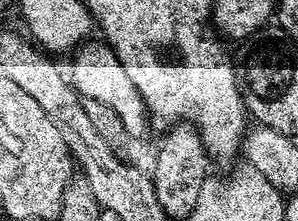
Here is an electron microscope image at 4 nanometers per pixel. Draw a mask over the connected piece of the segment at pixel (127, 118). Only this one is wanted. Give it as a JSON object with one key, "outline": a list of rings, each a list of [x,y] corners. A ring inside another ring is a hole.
{"outline":[[[88,40],[83,43],[71,55],[72,58],[72,74],[70,70],[70,81],[72,87],[76,90],[81,98],[89,98],[90,100],[99,100],[101,104],[106,104],[112,109],[117,116],[122,120],[122,124],[126,128],[129,139],[136,140],[144,134],[144,129],[150,126],[148,110],[144,106],[142,96],[138,96],[138,88],[134,88],[133,82],[130,81],[130,76],[126,76],[126,68],[118,60],[118,56],[109,48],[107,42],[103,40]]]}

